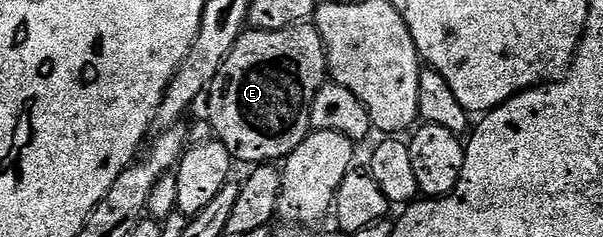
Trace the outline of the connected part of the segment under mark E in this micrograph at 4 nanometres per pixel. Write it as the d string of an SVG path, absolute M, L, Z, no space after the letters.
M301 23L278 31L249 28L240 34L206 90L206 118L212 125L215 140L230 151L233 162L245 161L248 167L283 162L308 138L312 129L312 104L328 76L328 52L315 24Z

